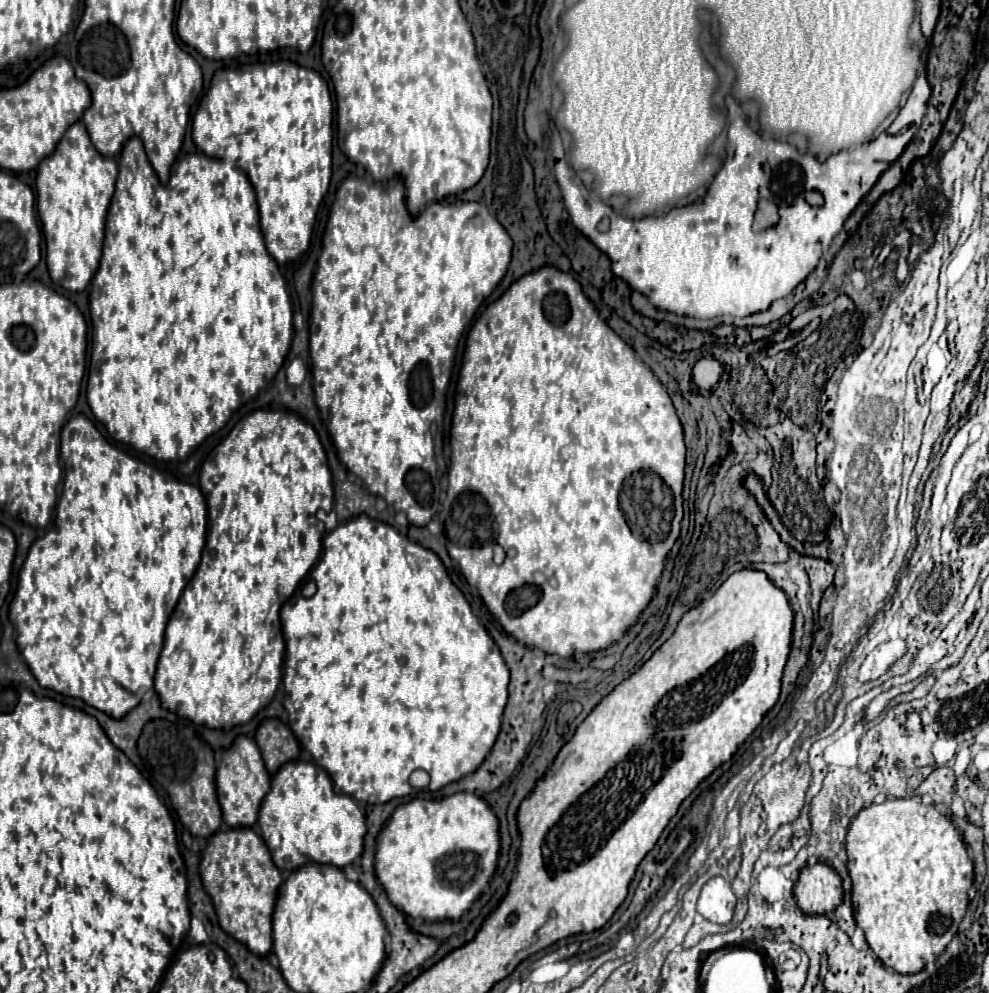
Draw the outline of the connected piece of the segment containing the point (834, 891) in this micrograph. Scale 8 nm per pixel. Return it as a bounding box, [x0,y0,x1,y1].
[793,862,843,914]

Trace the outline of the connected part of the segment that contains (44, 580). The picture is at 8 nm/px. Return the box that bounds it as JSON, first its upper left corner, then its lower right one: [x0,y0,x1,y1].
[11,416,207,718]

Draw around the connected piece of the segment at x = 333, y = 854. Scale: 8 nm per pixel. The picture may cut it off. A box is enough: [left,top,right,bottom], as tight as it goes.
[257,760,367,872]

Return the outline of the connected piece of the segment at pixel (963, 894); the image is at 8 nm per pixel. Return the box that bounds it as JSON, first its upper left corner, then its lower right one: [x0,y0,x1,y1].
[845,796,973,974]

